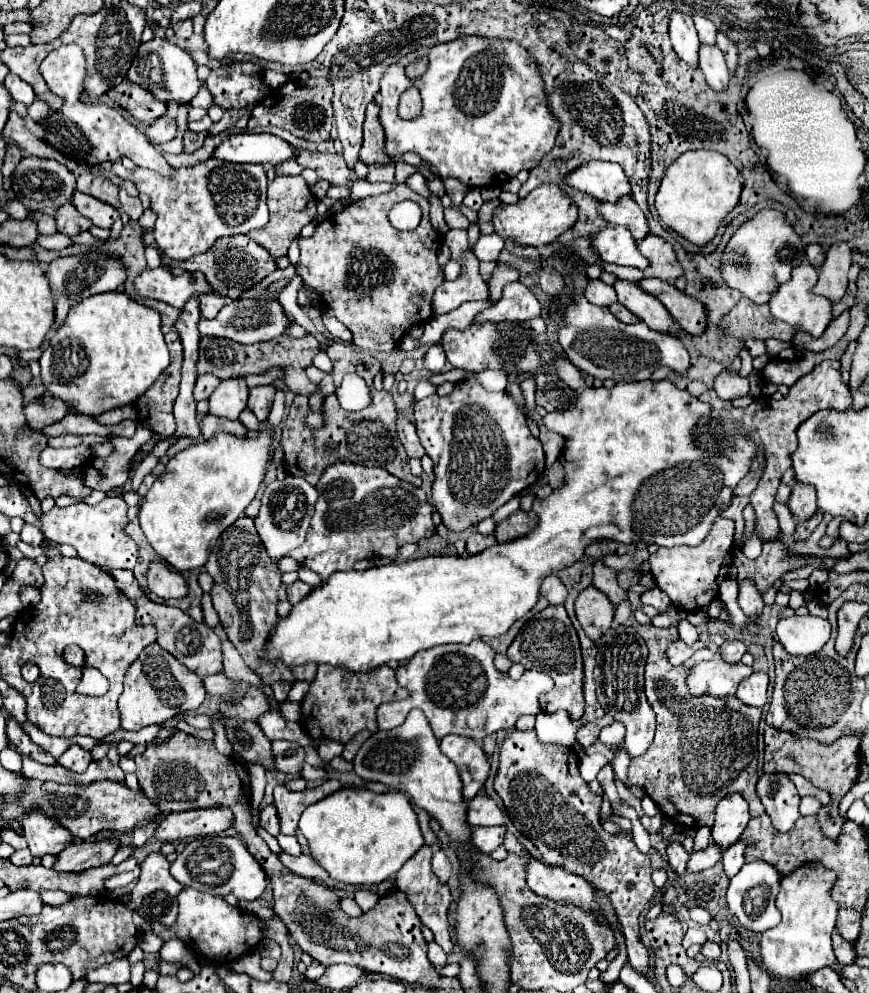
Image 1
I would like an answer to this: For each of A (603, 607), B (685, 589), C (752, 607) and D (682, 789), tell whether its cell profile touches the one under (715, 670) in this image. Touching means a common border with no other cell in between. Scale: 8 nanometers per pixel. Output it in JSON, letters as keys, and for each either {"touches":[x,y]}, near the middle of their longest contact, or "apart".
{"A":"apart","B":"apart","C":"apart","D":{"touches":[702,694]}}

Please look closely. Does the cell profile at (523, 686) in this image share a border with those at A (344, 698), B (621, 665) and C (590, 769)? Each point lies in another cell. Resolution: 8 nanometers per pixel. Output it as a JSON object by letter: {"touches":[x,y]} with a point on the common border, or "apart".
{"A":{"touches":[392,700]},"B":"apart","C":"apart"}

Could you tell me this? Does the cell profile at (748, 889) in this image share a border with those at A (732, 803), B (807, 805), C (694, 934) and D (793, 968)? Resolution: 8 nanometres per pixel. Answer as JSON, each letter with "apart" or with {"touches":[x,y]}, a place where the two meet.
{"A":"apart","B":"apart","C":"apart","D":{"touches":[776,907]}}

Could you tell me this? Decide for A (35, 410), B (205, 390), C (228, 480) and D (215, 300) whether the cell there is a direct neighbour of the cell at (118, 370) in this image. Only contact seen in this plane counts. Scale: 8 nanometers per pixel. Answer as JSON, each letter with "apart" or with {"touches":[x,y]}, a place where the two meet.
{"A":{"touches":[59,398]},"B":"apart","C":"apart","D":"apart"}

